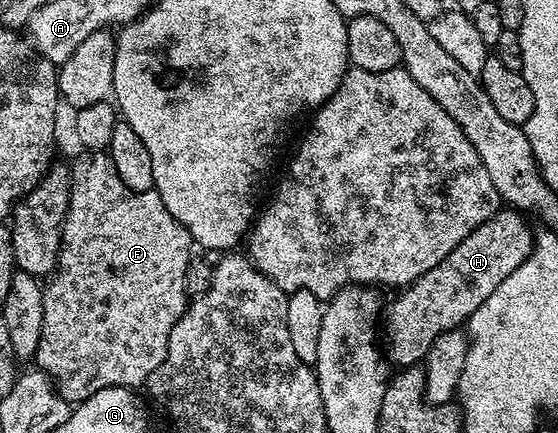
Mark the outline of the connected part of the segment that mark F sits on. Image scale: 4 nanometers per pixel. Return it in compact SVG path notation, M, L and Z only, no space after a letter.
M88 149L79 152L70 170L70 202L66 218L62 224L62 246L58 256L58 265L50 274L43 288L43 331L40 335L36 354L37 368L57 382L56 388L63 399L69 403L77 403L88 399L96 391L107 389L113 385L123 387L145 386L150 380L152 371L164 363L168 351L168 339L172 335L172 327L176 327L179 319L186 314L188 294L186 292L186 276L192 260L192 242L190 232L164 207L164 199L160 199L157 189L149 189L143 193L124 187L120 175L116 175L116 163L112 163L109 152L101 149Z

